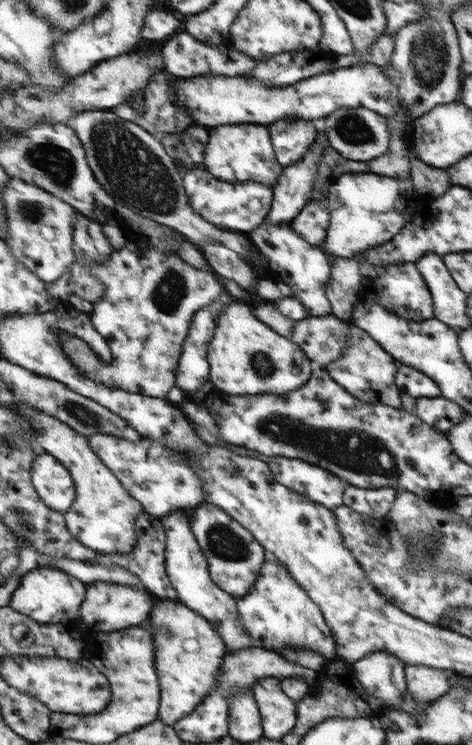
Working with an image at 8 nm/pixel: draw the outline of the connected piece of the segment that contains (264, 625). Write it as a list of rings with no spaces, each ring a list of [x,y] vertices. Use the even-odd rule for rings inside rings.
[[[266,552],[265,564],[255,587],[250,594],[238,600],[238,609],[252,647],[277,653],[284,652],[285,648],[307,648],[328,660],[334,659],[337,654],[334,634],[326,623],[319,605],[307,595],[307,591],[296,583],[295,577],[270,552]]]

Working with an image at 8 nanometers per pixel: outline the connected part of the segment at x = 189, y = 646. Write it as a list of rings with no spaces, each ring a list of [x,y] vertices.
[[[172,600],[157,602],[148,623],[157,646],[156,666],[163,688],[159,718],[175,725],[186,715],[191,715],[217,687],[228,648],[211,620],[196,609]]]

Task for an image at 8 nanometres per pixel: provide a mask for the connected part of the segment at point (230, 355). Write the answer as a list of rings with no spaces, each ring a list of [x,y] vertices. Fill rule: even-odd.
[[[182,242],[178,255],[195,268],[213,272],[224,285],[225,294],[229,298],[226,309],[220,313],[220,317],[216,317],[216,337],[210,348],[211,382],[215,387],[230,395],[287,394],[304,387],[314,372],[312,360],[294,341],[281,336],[258,317],[252,316],[250,306],[242,302],[248,291],[237,286],[233,280],[218,275],[202,251],[192,242]]]

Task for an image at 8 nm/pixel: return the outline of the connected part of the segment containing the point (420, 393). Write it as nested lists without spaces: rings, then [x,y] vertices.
[[[398,365],[398,376],[396,376],[395,383],[400,388],[400,393],[409,394],[412,398],[430,397],[433,399],[441,396],[441,390],[432,378],[428,378],[426,374],[410,366]]]

